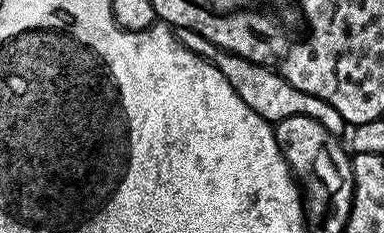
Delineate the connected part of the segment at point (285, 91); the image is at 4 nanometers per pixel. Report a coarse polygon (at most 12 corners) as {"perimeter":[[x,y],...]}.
{"perimeter":[[176,28],[183,48],[223,72],[269,123],[311,116],[327,132],[347,124],[327,100],[299,92],[273,70]]}

